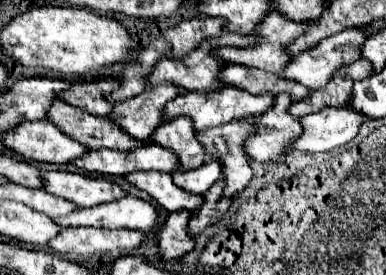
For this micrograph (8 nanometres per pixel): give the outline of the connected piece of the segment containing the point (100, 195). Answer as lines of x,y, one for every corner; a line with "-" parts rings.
42,171
42,189
54,197
72,201
78,207
94,207
128,195
124,189
106,179
68,171

